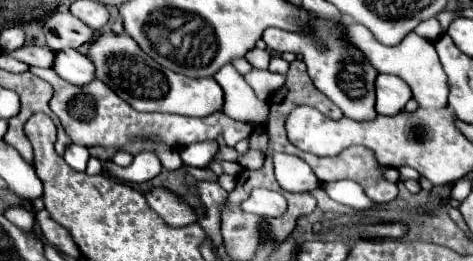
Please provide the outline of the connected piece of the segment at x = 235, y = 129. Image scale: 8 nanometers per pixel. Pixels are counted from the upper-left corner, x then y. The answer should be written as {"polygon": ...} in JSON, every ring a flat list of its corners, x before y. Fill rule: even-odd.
{"polygon":[[30,67,30,71,48,81,54,87,54,97,50,101,50,109,58,115,66,135,72,139,72,143,92,147,124,147,136,139,142,139,146,135,154,135,162,139,168,147,186,147,198,141,216,141,220,135,224,137,224,143,228,147,234,147,238,141,248,138,253,132,249,123,234,121,226,117,222,111,216,111,206,117,184,117,184,115,170,115,170,113,138,113,124,99,112,93,112,89,98,79,90,81,88,85,76,87,64,79,60,79,52,69,40,69]]}

